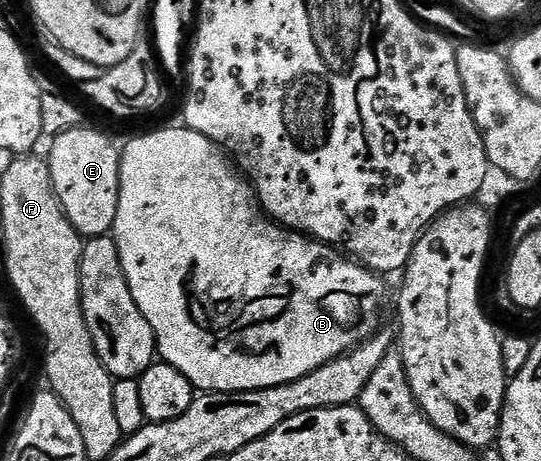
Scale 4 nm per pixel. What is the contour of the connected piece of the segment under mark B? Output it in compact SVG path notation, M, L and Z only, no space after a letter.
M186 127L178 128L159 129L156 133L133 138L127 146L122 146L119 158L119 202L113 236L121 255L121 267L125 271L129 291L133 291L133 299L137 307L141 307L141 315L149 319L155 332L158 356L166 364L177 367L177 371L181 371L181 375L185 375L185 379L189 379L196 390L203 393L244 393L250 389L268 389L301 379L317 371L317 367L342 357L344 353L375 336L380 328L379 312L387 297L387 289L383 286L384 278L366 265L356 263L338 248L271 220L263 212L250 181L220 146L197 131Z

